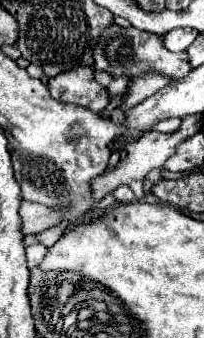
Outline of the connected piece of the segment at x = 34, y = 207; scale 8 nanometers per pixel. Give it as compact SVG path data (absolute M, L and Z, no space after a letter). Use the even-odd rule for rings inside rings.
M23 202L21 218L23 218L23 234L39 234L61 222L61 210L49 208L45 204Z

